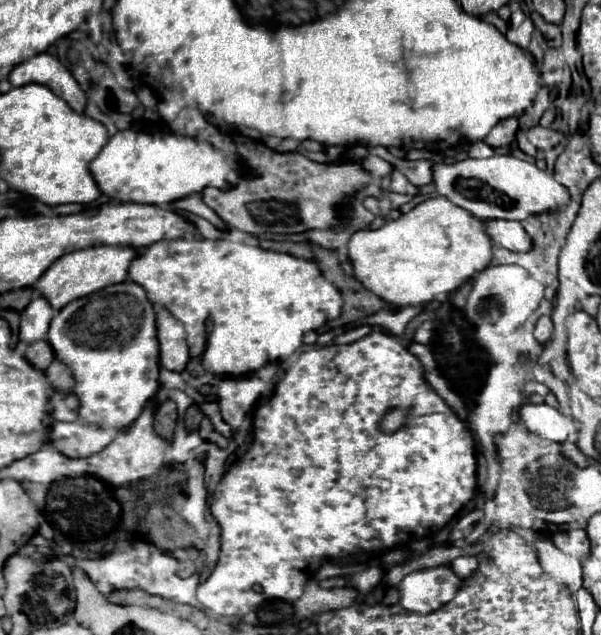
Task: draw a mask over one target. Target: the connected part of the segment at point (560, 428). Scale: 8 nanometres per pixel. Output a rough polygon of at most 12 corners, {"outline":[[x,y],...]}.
{"outline":[[525,404],[519,422],[549,442],[573,438],[577,426],[549,404]]}

